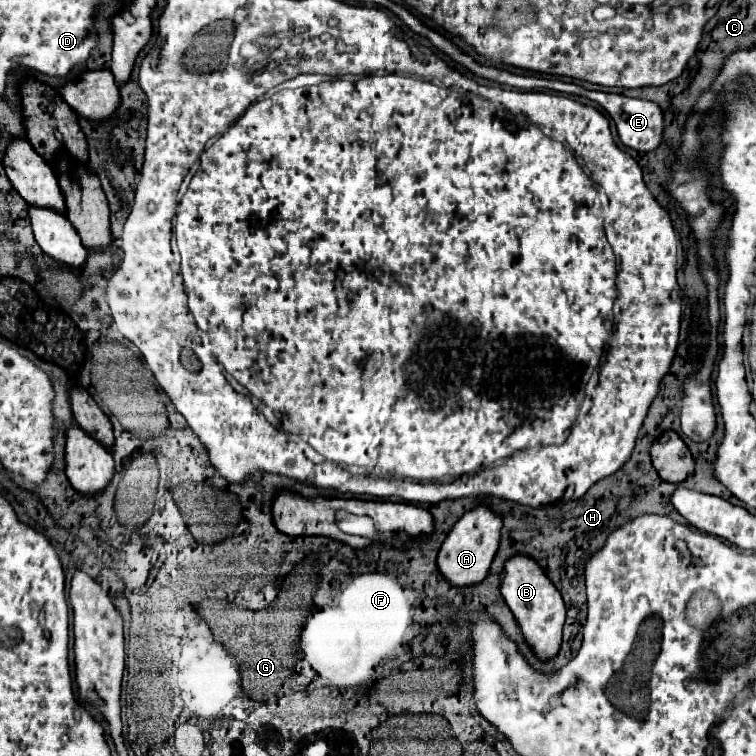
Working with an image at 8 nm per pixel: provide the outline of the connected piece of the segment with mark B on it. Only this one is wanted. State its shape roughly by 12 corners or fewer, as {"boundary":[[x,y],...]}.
{"boundary":[[510,556],[500,592],[540,660],[562,642],[566,608],[544,568]]}

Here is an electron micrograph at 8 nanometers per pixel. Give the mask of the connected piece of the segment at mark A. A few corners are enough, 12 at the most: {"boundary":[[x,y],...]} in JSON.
{"boundary":[[468,510],[446,536],[438,568],[454,586],[486,578],[502,518]]}

